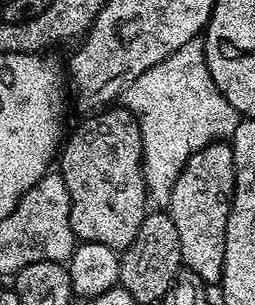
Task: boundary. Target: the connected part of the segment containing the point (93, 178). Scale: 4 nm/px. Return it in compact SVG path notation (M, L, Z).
M114 107L83 116L86 118L71 133L69 130L56 169L62 174L64 187L68 187L70 222L75 238L79 242L104 243L104 247L121 251L134 242L140 223L144 223L148 194L142 178L138 126L125 108L110 108Z

